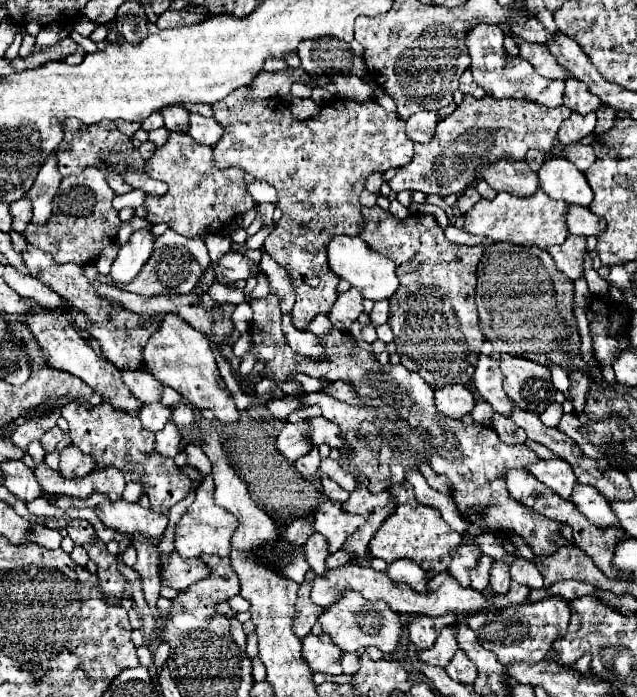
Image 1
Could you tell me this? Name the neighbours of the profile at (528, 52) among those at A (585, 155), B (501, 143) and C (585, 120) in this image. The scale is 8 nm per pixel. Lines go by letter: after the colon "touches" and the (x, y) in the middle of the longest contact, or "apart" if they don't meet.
A: apart
B: apart
C: apart

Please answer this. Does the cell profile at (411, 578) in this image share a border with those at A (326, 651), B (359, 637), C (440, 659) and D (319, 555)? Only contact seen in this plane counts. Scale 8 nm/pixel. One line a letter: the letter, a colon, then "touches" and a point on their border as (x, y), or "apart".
A: apart
B: apart
C: apart
D: apart

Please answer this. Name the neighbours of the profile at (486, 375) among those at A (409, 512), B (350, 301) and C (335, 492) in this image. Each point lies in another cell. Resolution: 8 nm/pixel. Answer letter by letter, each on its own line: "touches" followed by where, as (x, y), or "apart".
A: apart
B: apart
C: apart

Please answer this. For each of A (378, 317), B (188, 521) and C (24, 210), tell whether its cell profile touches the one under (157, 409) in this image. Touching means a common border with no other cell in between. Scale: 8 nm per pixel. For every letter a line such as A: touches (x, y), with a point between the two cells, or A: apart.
A: apart
B: apart
C: apart

